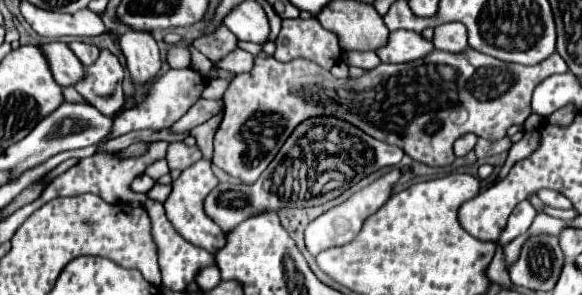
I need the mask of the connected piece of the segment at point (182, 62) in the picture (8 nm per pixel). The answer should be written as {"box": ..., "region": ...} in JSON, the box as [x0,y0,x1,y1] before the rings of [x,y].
{"box":[166,46,192,68],"region":[[[170,46],[166,52],[166,62],[170,68],[188,68],[192,64],[192,54],[188,48]]]}

